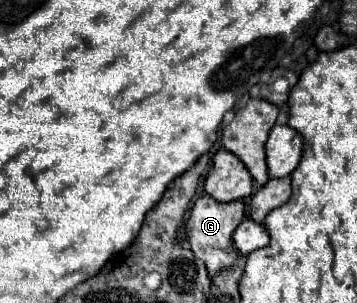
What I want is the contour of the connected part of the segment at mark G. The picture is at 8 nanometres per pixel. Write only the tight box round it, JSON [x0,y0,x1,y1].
[185,194,245,276]

